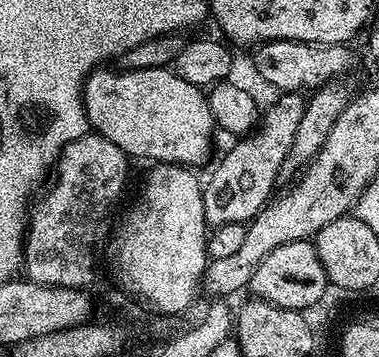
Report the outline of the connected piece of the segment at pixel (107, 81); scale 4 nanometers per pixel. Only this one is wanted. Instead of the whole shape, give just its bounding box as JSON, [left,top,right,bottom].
[82,67,216,165]

